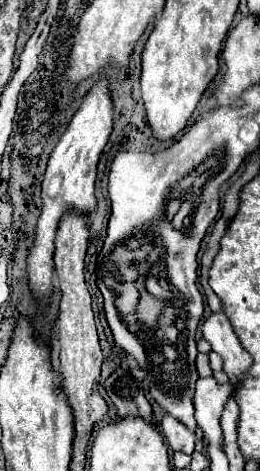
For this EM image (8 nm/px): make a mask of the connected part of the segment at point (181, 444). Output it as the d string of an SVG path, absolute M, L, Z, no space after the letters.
M171 415L163 417L163 421L161 421L161 433L163 433L167 445L173 451L183 451L187 455L191 455L195 451L195 443L197 443L195 433L189 431L183 423L173 419Z

